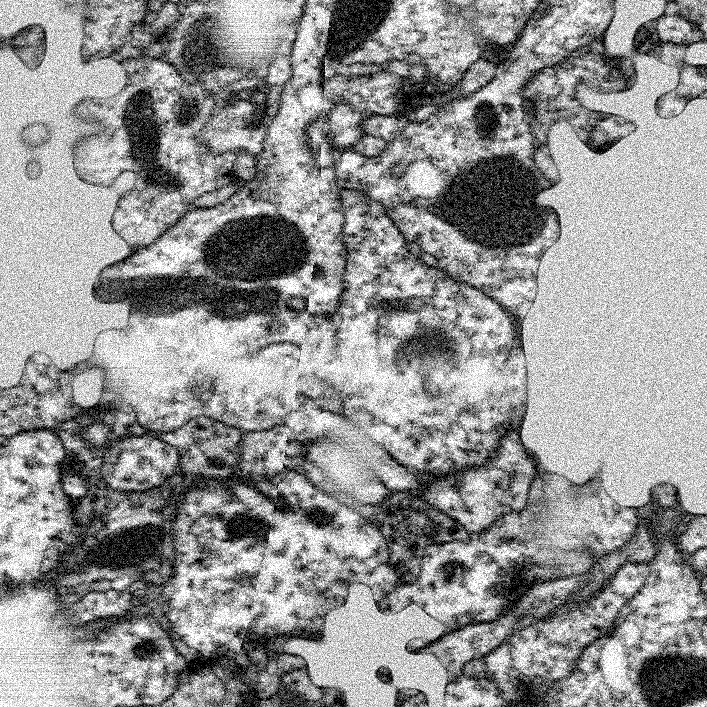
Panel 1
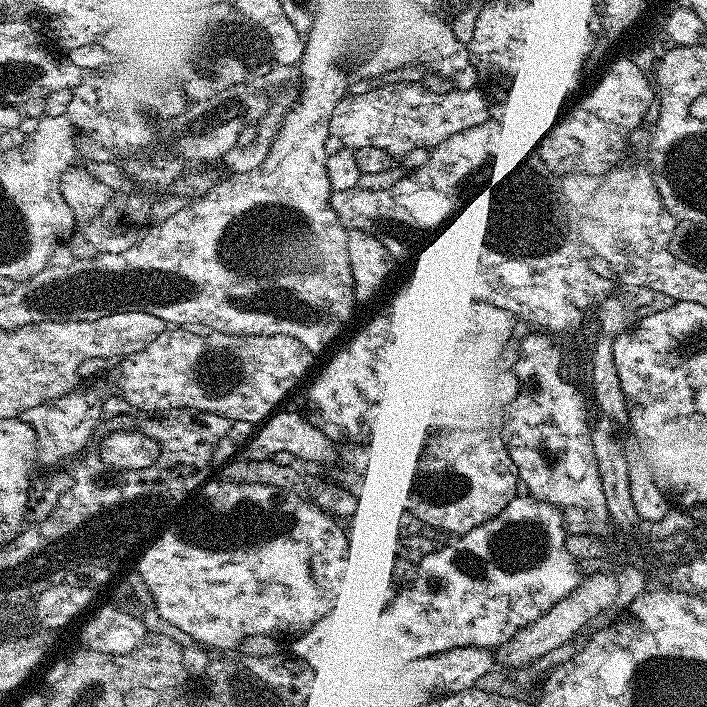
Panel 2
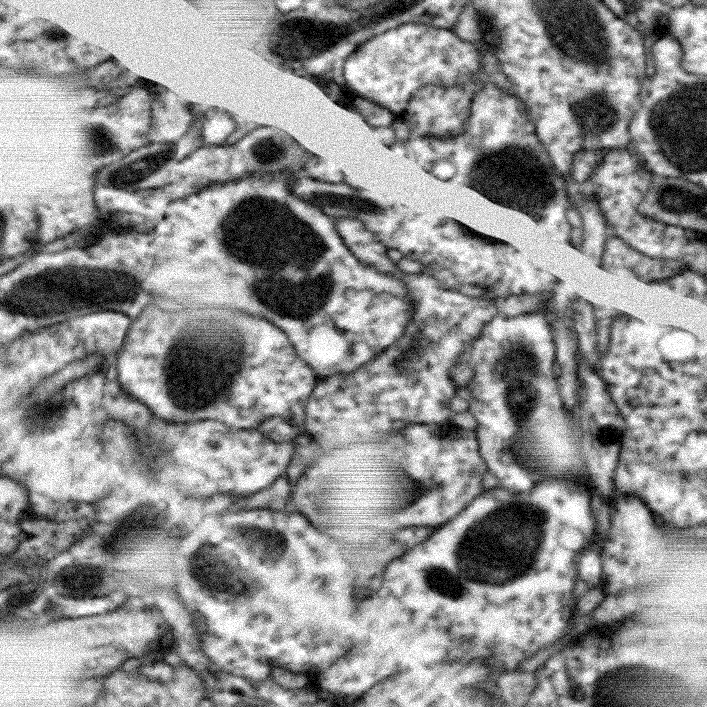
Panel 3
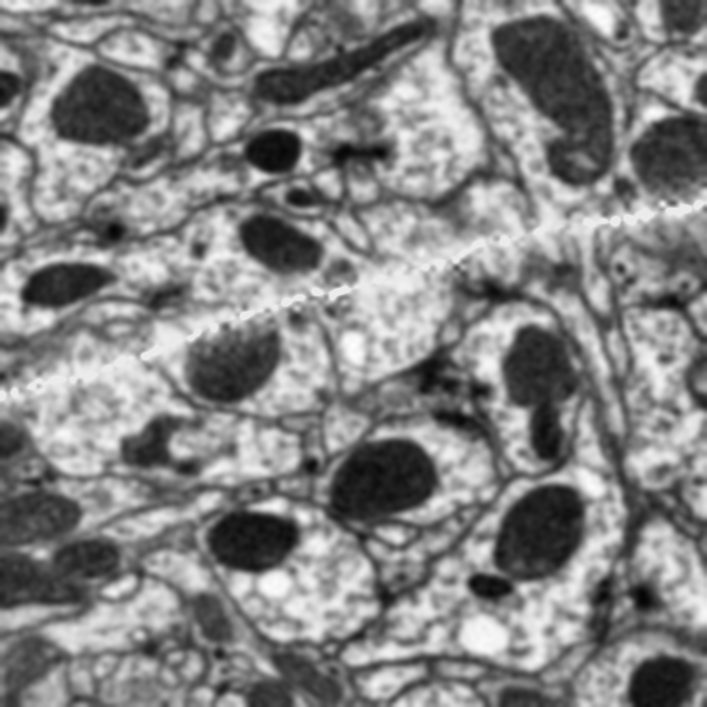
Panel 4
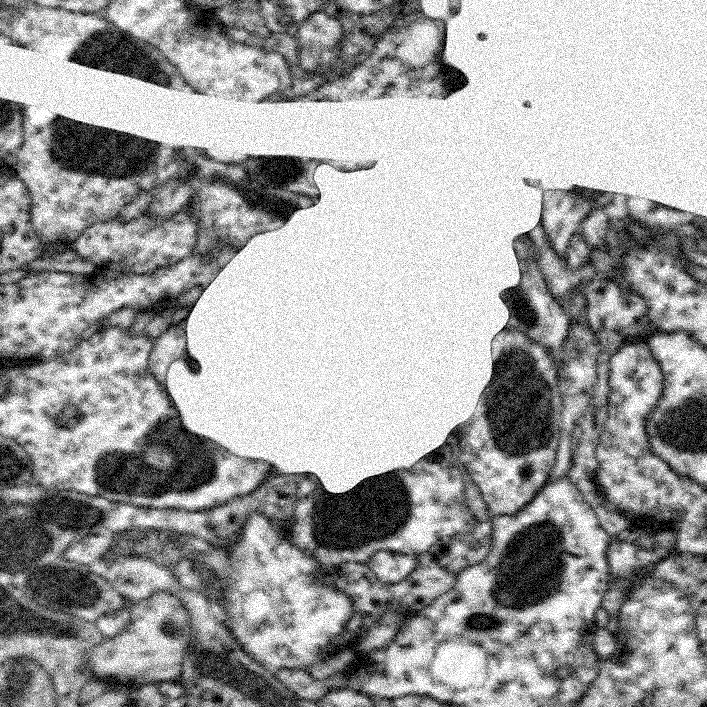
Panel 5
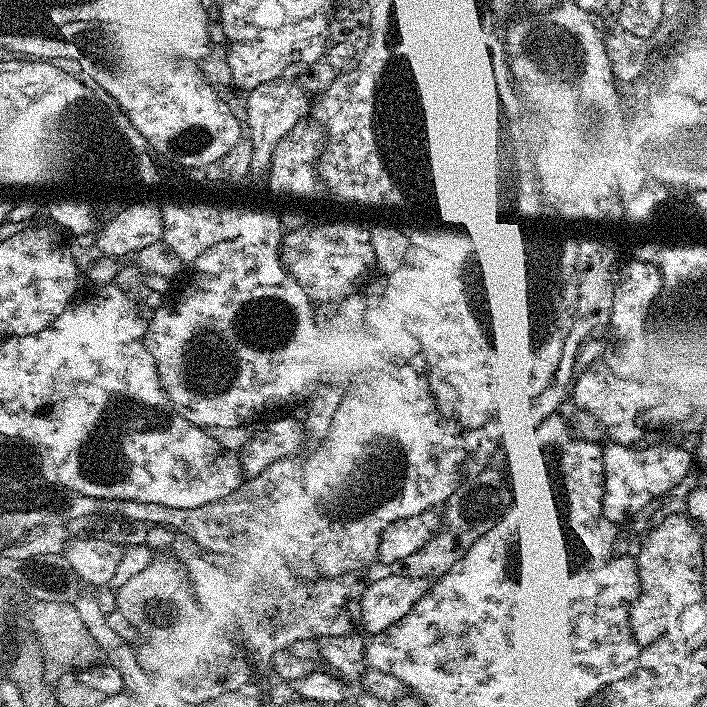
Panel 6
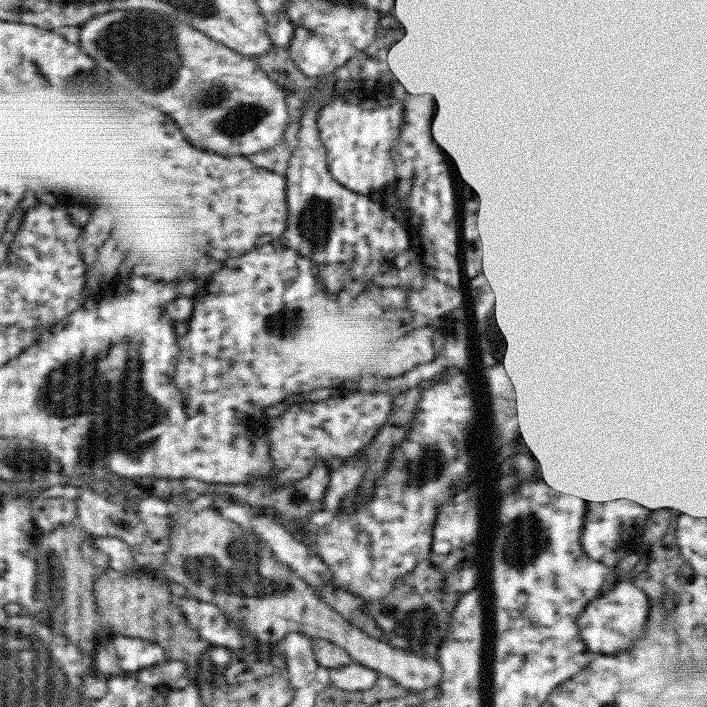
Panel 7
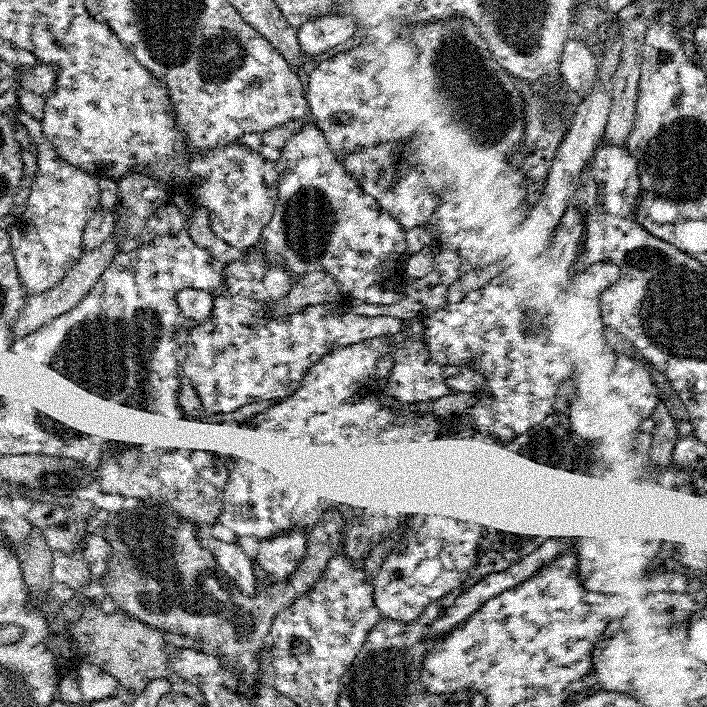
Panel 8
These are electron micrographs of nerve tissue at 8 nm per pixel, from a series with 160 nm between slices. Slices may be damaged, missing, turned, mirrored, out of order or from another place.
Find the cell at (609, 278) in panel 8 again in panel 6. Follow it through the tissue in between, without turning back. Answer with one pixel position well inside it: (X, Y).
(616, 402)

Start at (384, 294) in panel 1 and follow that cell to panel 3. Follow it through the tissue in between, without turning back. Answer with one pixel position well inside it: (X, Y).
(409, 383)

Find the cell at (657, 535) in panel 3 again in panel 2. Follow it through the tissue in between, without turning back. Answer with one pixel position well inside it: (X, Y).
(648, 501)

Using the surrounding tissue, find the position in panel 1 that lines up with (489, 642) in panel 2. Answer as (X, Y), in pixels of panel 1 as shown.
(484, 627)

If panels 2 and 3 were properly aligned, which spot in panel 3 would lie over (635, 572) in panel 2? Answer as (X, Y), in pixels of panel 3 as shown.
(610, 582)

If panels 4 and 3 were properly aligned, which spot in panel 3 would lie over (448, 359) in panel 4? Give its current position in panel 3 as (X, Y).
(424, 355)

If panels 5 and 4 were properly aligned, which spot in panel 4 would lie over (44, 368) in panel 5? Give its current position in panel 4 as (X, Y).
(38, 350)

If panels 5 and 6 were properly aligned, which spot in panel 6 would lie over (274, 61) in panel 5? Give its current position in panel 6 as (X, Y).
(228, 112)

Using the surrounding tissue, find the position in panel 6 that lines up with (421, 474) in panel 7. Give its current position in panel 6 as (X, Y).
(369, 482)

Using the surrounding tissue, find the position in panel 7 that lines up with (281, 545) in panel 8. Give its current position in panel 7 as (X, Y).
(321, 500)

